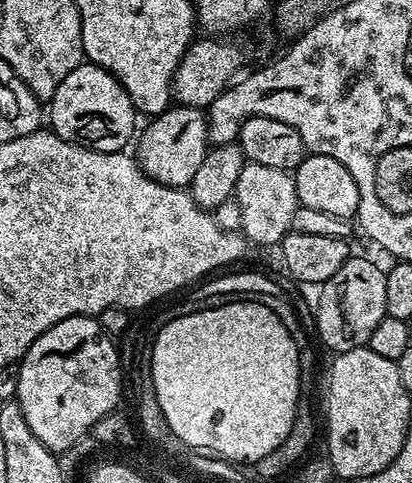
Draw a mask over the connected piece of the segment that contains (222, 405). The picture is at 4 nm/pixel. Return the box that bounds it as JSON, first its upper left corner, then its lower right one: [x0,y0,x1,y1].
[150,299,297,463]

